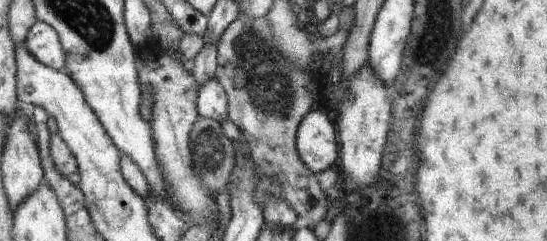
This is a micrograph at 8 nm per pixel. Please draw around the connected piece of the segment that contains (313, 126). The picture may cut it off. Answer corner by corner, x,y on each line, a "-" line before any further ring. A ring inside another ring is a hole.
310,111
296,131
296,148
303,163
315,174
337,166
335,122
327,114

